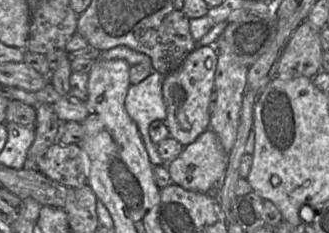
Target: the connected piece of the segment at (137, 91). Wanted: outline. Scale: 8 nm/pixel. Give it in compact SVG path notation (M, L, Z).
M153 72L142 82L130 85L124 106L136 123L152 167L164 165L156 145L149 135L149 126L155 120L165 121L167 117L166 105L163 99L162 87L166 75Z

